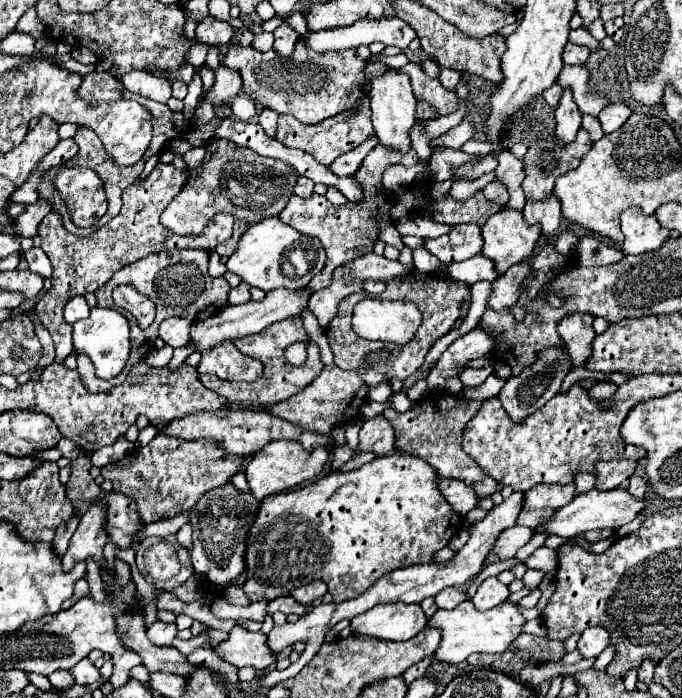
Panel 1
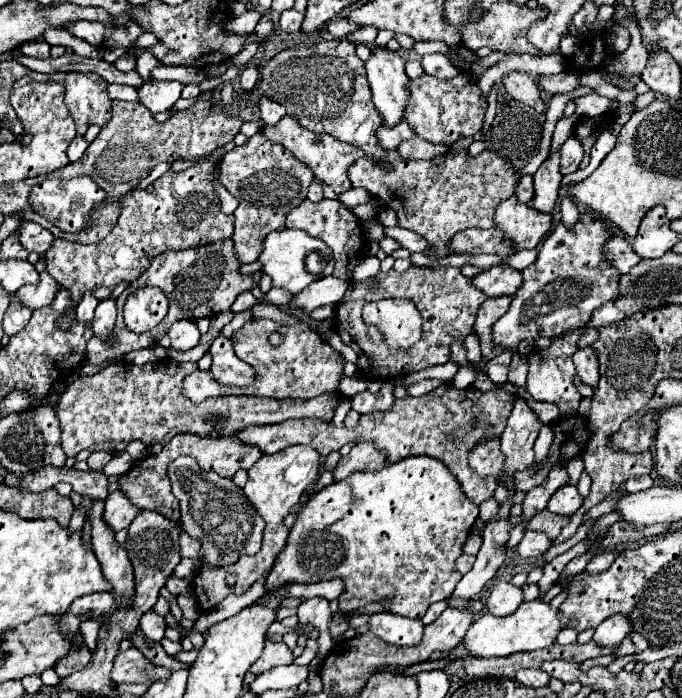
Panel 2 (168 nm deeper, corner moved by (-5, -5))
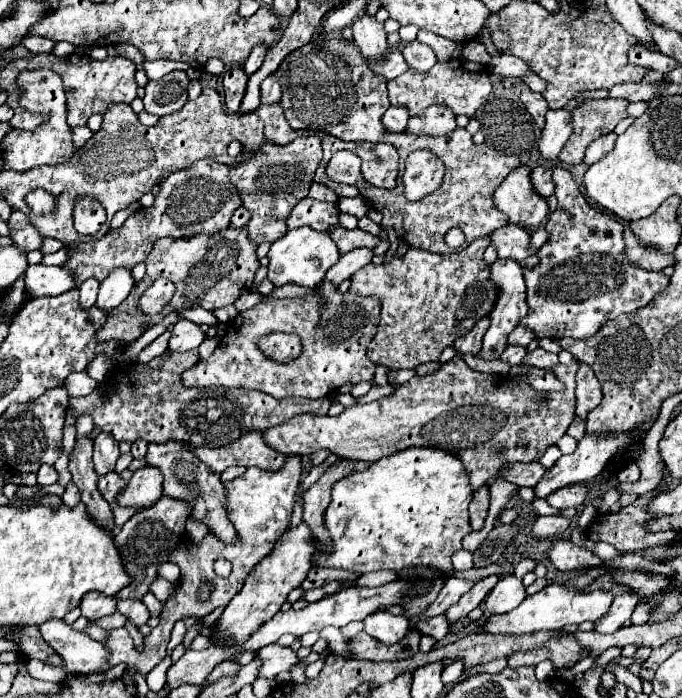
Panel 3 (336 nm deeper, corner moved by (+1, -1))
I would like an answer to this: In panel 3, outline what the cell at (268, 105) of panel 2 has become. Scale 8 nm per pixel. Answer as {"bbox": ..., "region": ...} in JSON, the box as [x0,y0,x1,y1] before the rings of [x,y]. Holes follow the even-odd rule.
{"bbox":[262,76,282,104],"region":[[[268,76],[262,82],[262,102],[264,104],[268,104],[268,102],[280,102],[280,94],[282,94],[280,82],[276,80],[276,76]]]}

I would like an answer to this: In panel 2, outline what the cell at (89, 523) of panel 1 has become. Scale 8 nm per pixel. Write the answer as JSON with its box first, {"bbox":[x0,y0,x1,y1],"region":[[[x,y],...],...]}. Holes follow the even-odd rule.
{"bbox":[102,490,140,532],"region":[[[116,490],[106,498],[102,518],[104,518],[106,526],[110,526],[112,532],[118,532],[118,530],[130,526],[130,522],[134,520],[134,516],[138,512],[140,510],[136,510],[134,504],[130,504],[130,500],[126,500],[126,496],[120,490]]]}

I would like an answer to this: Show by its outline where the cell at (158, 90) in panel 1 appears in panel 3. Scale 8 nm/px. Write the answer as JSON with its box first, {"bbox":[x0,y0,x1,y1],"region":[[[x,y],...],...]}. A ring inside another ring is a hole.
{"bbox":[144,70,188,116],"region":[[[174,70],[162,76],[160,80],[150,80],[146,86],[146,96],[144,96],[144,108],[150,114],[156,116],[166,116],[172,112],[178,112],[184,108],[188,100],[188,76],[186,72]]]}

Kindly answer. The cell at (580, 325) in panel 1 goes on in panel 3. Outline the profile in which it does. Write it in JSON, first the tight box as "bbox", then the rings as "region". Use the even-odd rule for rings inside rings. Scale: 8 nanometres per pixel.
{"bbox":[576,364,602,420],"region":[[[580,364],[578,374],[576,374],[576,416],[586,420],[586,414],[596,408],[602,400],[602,390],[600,382],[594,376],[592,368],[586,364]]]}

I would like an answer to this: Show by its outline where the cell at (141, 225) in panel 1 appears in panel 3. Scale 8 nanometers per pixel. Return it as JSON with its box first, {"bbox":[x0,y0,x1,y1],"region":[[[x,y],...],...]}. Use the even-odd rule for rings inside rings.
{"bbox":[66,160,242,284],"region":[[[198,160],[190,168],[174,172],[172,176],[168,176],[166,180],[162,180],[160,182],[160,194],[156,196],[154,206],[140,208],[136,214],[132,214],[122,224],[122,228],[110,230],[100,240],[90,240],[86,244],[74,244],[74,246],[70,246],[70,258],[68,258],[66,266],[74,272],[76,282],[82,284],[84,280],[88,280],[92,276],[98,278],[98,280],[104,280],[114,268],[120,268],[120,266],[132,270],[138,262],[146,260],[146,256],[150,254],[150,250],[152,250],[152,246],[154,246],[154,242],[158,238],[164,238],[164,236],[170,236],[170,238],[190,238],[190,236],[196,236],[196,234],[214,234],[214,232],[226,230],[230,226],[232,212],[242,206],[240,192],[236,190],[236,186],[232,186],[228,172],[230,172],[230,168],[224,166],[224,164],[218,164],[218,162],[212,162],[212,160]]]}

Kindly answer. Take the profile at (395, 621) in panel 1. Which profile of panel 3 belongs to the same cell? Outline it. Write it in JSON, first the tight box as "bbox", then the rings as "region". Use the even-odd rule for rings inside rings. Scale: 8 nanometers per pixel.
{"bbox":[364,612,408,644],"region":[[[376,612],[372,616],[366,616],[364,620],[364,632],[384,644],[400,642],[406,636],[406,630],[408,618],[394,616],[390,612]]]}

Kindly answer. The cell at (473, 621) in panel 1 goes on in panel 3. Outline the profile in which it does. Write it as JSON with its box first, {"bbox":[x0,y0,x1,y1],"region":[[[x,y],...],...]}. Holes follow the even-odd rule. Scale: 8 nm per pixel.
{"bbox":[484,584,614,634],"region":[[[550,584],[544,590],[536,592],[534,596],[526,596],[524,602],[504,614],[504,616],[490,616],[490,620],[484,624],[486,634],[532,634],[538,630],[562,630],[568,624],[582,624],[586,620],[596,622],[602,618],[614,596],[604,590],[594,590],[594,592],[584,592],[580,588],[566,588],[564,584]]]}

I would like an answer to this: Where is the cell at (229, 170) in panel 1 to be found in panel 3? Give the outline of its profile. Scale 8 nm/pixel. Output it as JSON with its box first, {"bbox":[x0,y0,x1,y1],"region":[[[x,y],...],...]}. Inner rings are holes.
{"bbox":[230,136,322,244],"region":[[[300,136],[288,146],[276,146],[266,142],[264,152],[256,156],[256,160],[244,160],[240,168],[230,168],[232,184],[242,194],[242,206],[246,206],[252,214],[252,220],[248,222],[248,236],[256,240],[256,244],[262,242],[274,242],[282,238],[288,232],[286,220],[292,212],[292,208],[308,196],[308,188],[312,184],[314,172],[322,160],[322,146],[320,138]]]}

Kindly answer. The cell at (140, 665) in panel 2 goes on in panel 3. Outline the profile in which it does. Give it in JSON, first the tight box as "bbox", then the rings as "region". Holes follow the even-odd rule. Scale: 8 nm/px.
{"bbox":[28,618,108,682],"region":[[[50,618],[46,622],[40,624],[40,634],[42,638],[46,640],[46,644],[62,658],[62,664],[60,666],[46,666],[44,662],[36,662],[36,660],[30,660],[28,662],[28,674],[40,678],[40,680],[48,680],[48,682],[62,682],[64,676],[68,674],[90,674],[90,672],[98,672],[102,666],[104,666],[104,660],[108,656],[108,650],[92,640],[88,634],[84,632],[76,632],[72,630],[64,620],[58,620],[58,618]]]}

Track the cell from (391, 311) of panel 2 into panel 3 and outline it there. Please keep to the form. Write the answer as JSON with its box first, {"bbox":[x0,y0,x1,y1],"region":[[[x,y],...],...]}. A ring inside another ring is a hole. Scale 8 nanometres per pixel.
{"bbox":[182,282,380,400],"region":[[[322,282],[314,288],[312,294],[302,298],[282,298],[272,302],[260,302],[254,308],[240,312],[236,320],[230,320],[226,324],[224,336],[216,348],[216,352],[208,360],[200,360],[194,368],[184,372],[182,380],[188,386],[224,386],[224,388],[248,388],[248,390],[260,390],[264,394],[270,394],[278,400],[288,396],[300,396],[300,398],[326,398],[334,394],[344,384],[360,384],[360,382],[372,382],[374,380],[374,362],[366,356],[368,342],[374,338],[376,328],[380,320],[380,298],[378,296],[360,296],[356,292],[340,292],[336,284]],[[272,332],[288,332],[298,334],[302,338],[302,356],[288,362],[278,364],[266,358],[258,348],[258,340]]]}

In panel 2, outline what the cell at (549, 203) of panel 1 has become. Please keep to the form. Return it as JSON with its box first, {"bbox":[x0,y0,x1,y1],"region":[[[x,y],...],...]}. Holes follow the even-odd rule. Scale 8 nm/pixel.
{"bbox":[530,154,562,214],"region":[[[552,154],[534,174],[534,198],[530,206],[542,214],[552,214],[556,208],[558,188],[562,182],[558,154]]]}

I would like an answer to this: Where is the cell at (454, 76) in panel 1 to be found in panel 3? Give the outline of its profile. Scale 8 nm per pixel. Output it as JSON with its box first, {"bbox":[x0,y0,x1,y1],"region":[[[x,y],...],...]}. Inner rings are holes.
{"bbox":[402,40,436,72],"region":[[[418,40],[406,44],[402,48],[402,54],[404,54],[408,66],[414,68],[414,70],[420,70],[420,72],[426,72],[436,64],[436,54],[432,52],[432,48],[418,42]]]}

